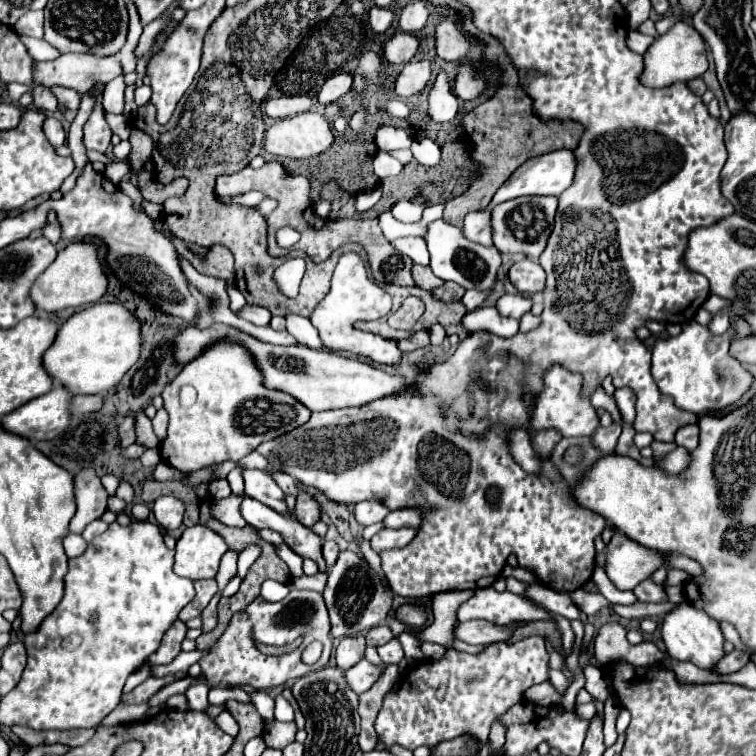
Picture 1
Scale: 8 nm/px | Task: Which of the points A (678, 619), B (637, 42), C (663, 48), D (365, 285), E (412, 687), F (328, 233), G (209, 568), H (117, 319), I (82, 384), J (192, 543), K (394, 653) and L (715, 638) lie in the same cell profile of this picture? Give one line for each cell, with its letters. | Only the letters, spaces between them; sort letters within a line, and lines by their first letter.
A L
B
C
D
E
F
G J
H I
K

